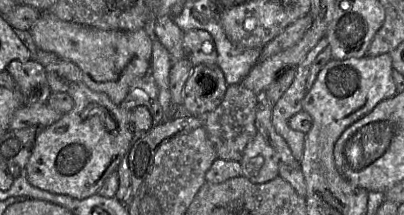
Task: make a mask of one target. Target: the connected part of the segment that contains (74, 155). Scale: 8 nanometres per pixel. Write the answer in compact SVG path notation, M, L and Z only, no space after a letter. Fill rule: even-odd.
M58 59L44 67L51 92L66 92L74 100L73 108L53 124L39 130L31 150L24 173L28 182L42 190L65 194L76 199L85 199L98 192L104 181L114 173L127 152L136 132L146 132L153 127L149 109L140 105L126 110L114 104L108 95L90 90L83 82L82 72L77 65L65 59ZM109 113L116 123L116 130L110 132L104 124L104 115Z

